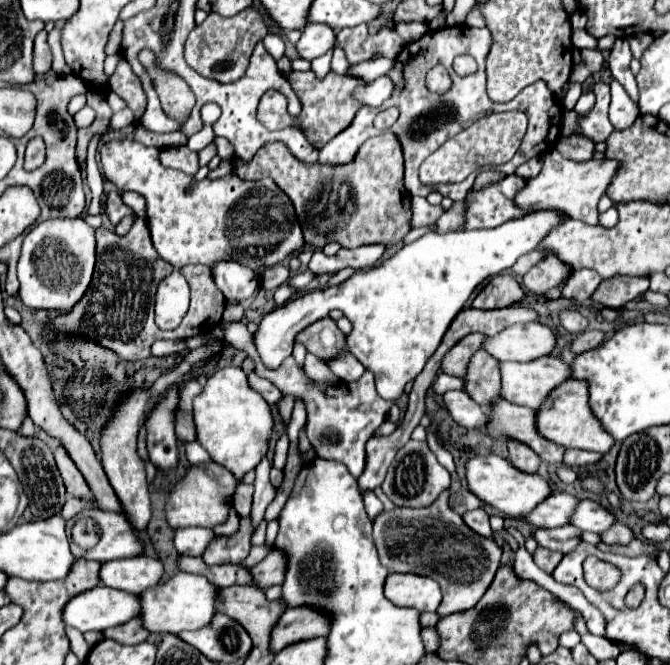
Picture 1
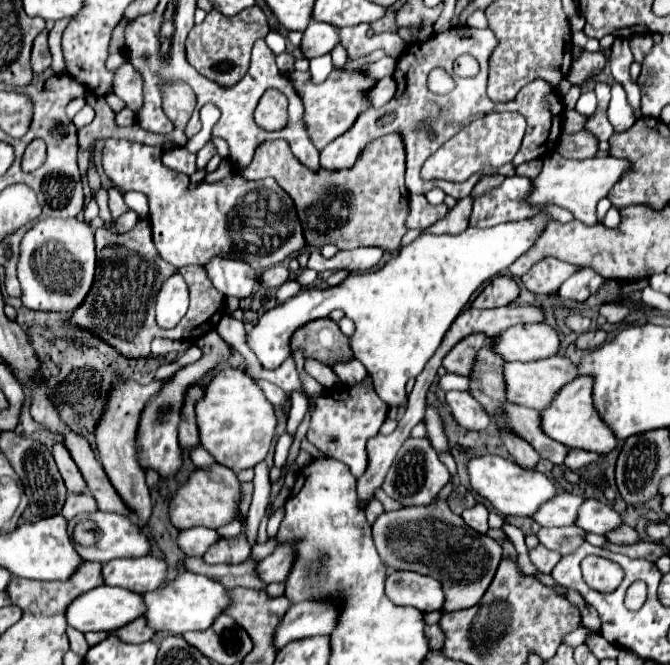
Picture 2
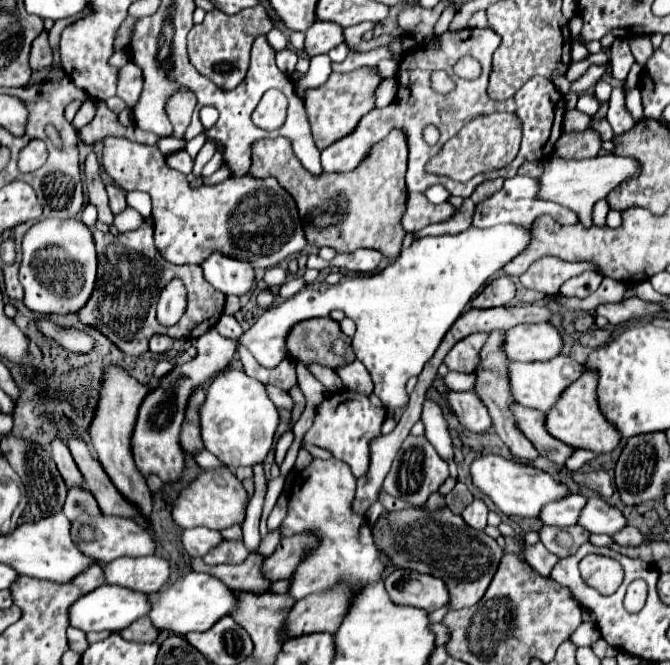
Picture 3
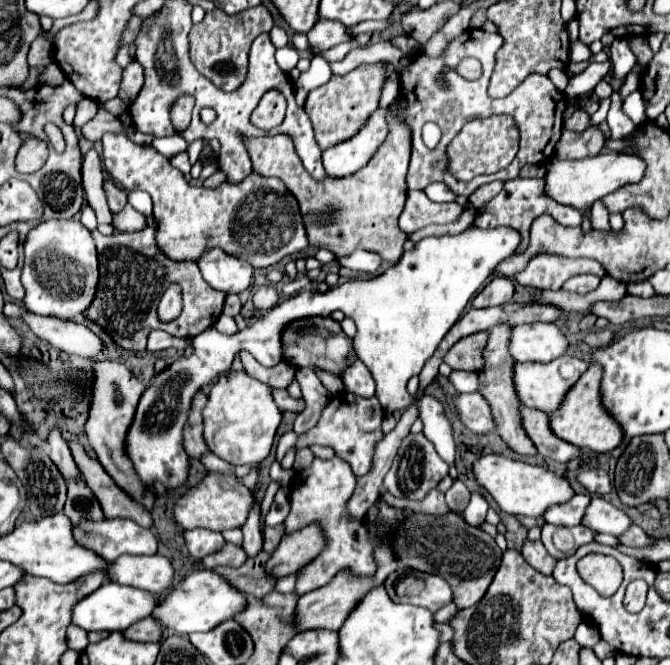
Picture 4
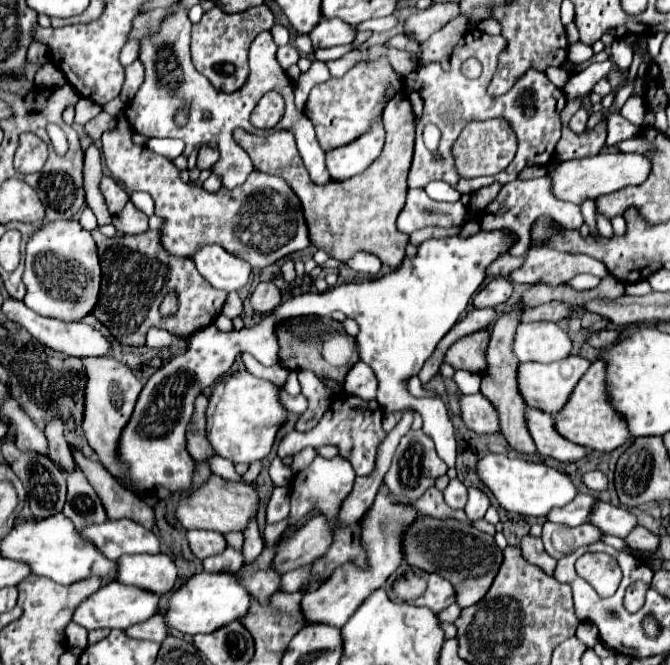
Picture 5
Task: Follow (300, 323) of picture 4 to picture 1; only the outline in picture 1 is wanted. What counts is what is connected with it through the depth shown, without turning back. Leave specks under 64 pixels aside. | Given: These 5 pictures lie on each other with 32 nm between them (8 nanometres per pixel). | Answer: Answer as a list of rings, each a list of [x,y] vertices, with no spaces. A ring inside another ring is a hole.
[[[322,318],[314,322],[310,328],[302,330],[296,342],[302,342],[308,352],[316,354],[322,360],[346,352],[346,336],[338,330],[336,322],[330,318]]]

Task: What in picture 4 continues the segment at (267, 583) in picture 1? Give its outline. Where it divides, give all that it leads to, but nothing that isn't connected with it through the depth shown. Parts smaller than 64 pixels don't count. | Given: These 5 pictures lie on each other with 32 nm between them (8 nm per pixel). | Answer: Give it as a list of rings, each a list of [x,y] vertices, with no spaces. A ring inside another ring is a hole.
[[[318,524],[306,528],[304,532],[294,532],[282,538],[270,560],[266,562],[266,574],[274,578],[288,576],[298,570],[298,566],[308,564],[324,548],[324,536]]]

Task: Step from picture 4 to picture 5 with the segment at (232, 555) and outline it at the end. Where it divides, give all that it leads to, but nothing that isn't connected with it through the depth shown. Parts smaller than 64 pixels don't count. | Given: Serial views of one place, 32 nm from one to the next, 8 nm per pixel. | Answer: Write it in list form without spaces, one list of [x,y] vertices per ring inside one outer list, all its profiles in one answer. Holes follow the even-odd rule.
[[[226,546],[226,550],[218,556],[208,556],[204,560],[204,570],[206,572],[236,572],[242,568],[244,556],[240,550],[234,550],[232,546]]]

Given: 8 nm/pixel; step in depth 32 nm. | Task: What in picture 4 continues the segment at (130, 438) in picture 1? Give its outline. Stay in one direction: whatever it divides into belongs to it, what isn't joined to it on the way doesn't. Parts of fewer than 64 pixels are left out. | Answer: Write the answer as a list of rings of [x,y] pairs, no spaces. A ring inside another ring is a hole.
[[[96,362],[94,372],[96,372],[94,386],[92,386],[94,394],[92,394],[90,416],[88,416],[88,422],[86,422],[86,434],[88,434],[90,446],[94,448],[100,464],[110,474],[110,478],[124,492],[128,492],[130,498],[140,502],[146,510],[152,510],[154,494],[138,478],[130,458],[126,456],[126,434],[128,434],[128,428],[130,428],[132,420],[134,420],[138,400],[140,400],[140,396],[142,396],[142,392],[146,388],[144,388],[144,384],[140,380],[136,380],[132,376],[132,372],[124,364],[118,364],[118,362]]]

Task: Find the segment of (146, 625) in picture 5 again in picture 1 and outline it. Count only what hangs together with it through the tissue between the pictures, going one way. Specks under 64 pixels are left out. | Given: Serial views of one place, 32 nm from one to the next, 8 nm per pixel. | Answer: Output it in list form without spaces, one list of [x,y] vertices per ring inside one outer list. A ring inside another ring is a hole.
[[[132,618],[116,628],[104,630],[104,638],[116,640],[118,644],[140,644],[148,638],[148,632],[142,628],[142,624],[138,624],[138,618]]]

